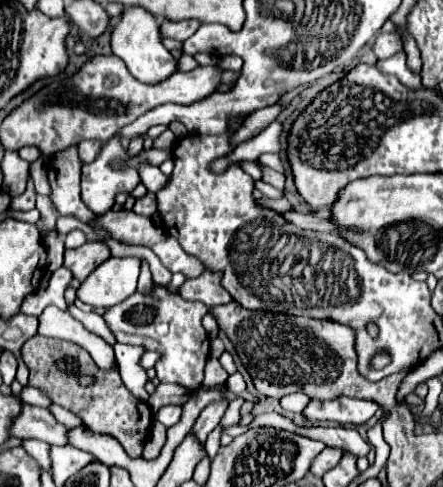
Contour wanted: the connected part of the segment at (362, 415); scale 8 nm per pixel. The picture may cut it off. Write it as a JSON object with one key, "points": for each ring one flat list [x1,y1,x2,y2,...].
{"points":[[338,397,334,401,312,399,304,409,304,415,310,419,310,423,334,421,338,425,348,425,348,423,362,425,378,409,380,405,374,401,362,401,362,399,350,399,350,397]]}

